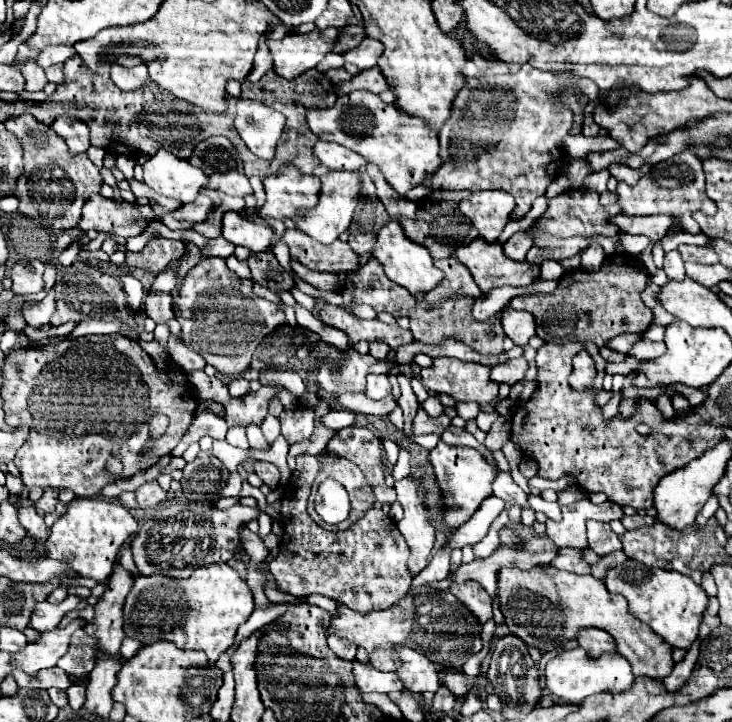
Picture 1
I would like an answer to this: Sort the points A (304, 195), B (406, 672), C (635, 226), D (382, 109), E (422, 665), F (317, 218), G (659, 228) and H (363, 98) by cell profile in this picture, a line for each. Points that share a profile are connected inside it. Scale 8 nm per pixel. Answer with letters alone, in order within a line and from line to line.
A
B E
C G
D H
F

